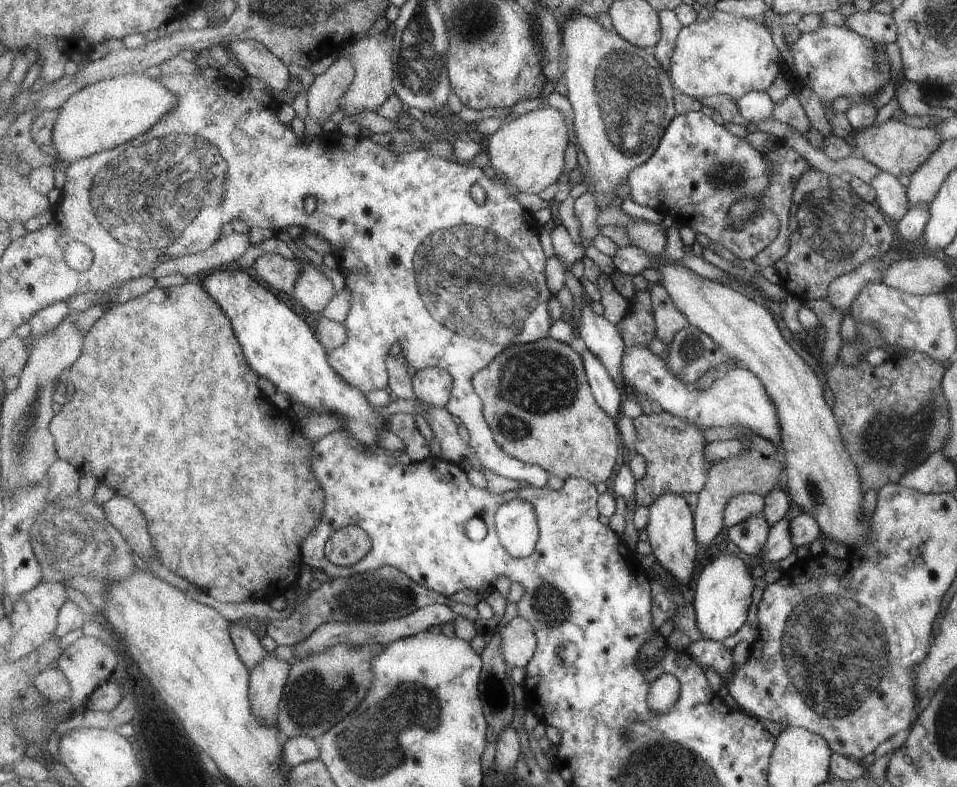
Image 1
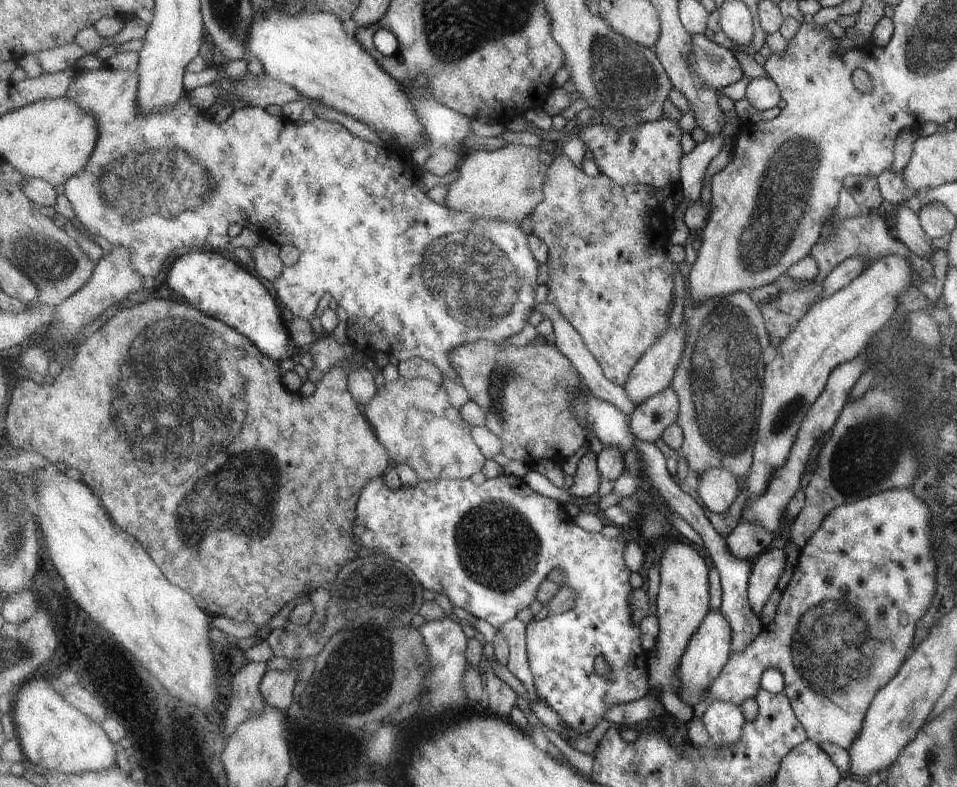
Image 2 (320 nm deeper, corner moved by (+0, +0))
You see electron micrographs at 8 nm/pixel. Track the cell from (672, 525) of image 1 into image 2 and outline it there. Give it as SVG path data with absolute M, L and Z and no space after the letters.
M667 542L660 564L661 583L656 599L659 633L654 649L649 650L650 688L661 694L663 706L666 706L669 714L687 723L693 718L693 707L688 705L674 689L674 673L678 670L693 635L712 610L711 592L709 592L711 570L707 566L707 560L697 552L695 545L683 544L683 542L671 544Z

